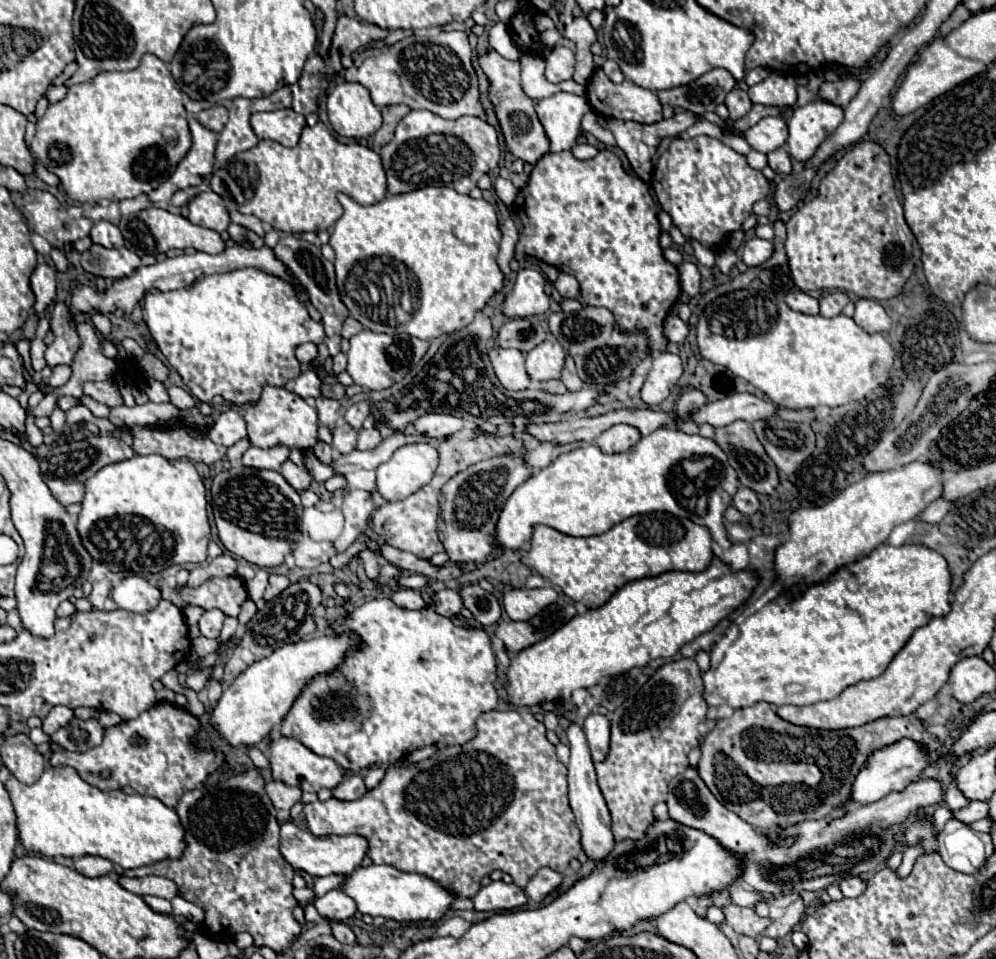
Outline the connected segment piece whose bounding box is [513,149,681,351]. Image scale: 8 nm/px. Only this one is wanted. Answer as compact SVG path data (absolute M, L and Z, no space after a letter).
M605 149L589 161L575 159L571 151L543 155L535 163L527 185L519 191L513 209L523 225L515 255L533 255L559 271L571 273L577 277L581 297L587 305L609 309L623 333L647 333L651 351L667 349L669 341L663 335L663 323L681 295L679 273L677 267L663 257L657 205L653 203L649 187L639 177L627 175L615 153Z

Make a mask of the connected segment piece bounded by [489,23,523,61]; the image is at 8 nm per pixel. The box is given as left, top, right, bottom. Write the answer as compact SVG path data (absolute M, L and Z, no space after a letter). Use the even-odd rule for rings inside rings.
M495 23L491 29L489 29L489 43L491 47L505 59L511 59L511 61L517 61L523 51L511 41L511 35L507 33L507 27L505 23Z

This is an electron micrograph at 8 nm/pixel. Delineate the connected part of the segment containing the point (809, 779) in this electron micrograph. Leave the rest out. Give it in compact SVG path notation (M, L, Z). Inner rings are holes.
M761 701L715 723L701 743L701 769L697 765L697 771L709 791L743 821L765 831L775 825L787 827L805 819L827 817L843 807L855 775L875 749L903 737L925 743L917 725L919 719L909 715L883 717L851 729L817 731L783 721L769 703Z

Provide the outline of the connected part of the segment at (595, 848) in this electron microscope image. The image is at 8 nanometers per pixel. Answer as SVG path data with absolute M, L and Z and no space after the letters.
M571 723L567 729L567 739L569 739L569 747L571 747L571 761L567 765L569 769L569 805L575 813L577 825L581 829L581 845L587 853L587 857L591 857L595 863L601 863L613 849L615 839L611 833L611 817L609 817L609 809L605 805L605 799L599 791L597 785L597 777L595 777L595 767L593 767L593 759L589 753L589 745L585 739L585 733L581 731L579 725Z

